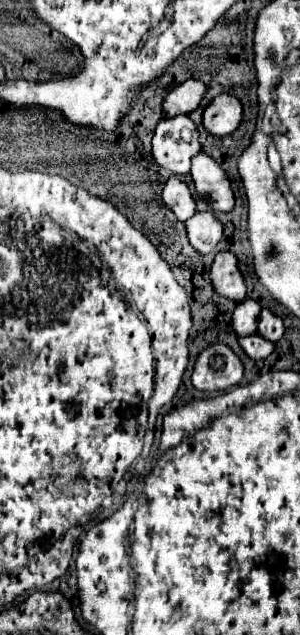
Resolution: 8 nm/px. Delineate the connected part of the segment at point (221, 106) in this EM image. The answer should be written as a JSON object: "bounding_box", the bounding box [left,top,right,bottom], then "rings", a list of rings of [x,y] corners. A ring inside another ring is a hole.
{"bounding_box":[203,93,243,137],"rings":[[[221,93],[205,107],[203,127],[207,129],[207,133],[215,137],[225,137],[225,135],[231,135],[239,127],[241,115],[243,115],[241,101],[233,95]]]}

